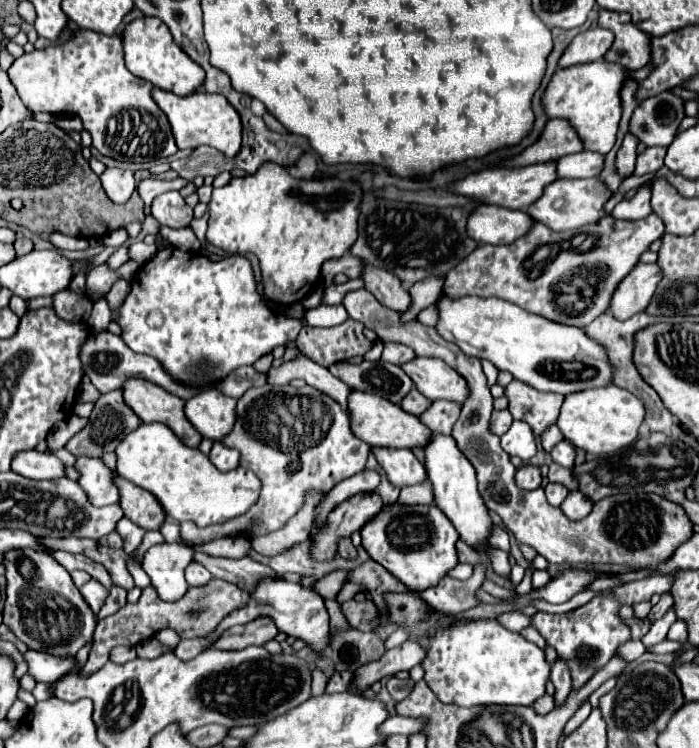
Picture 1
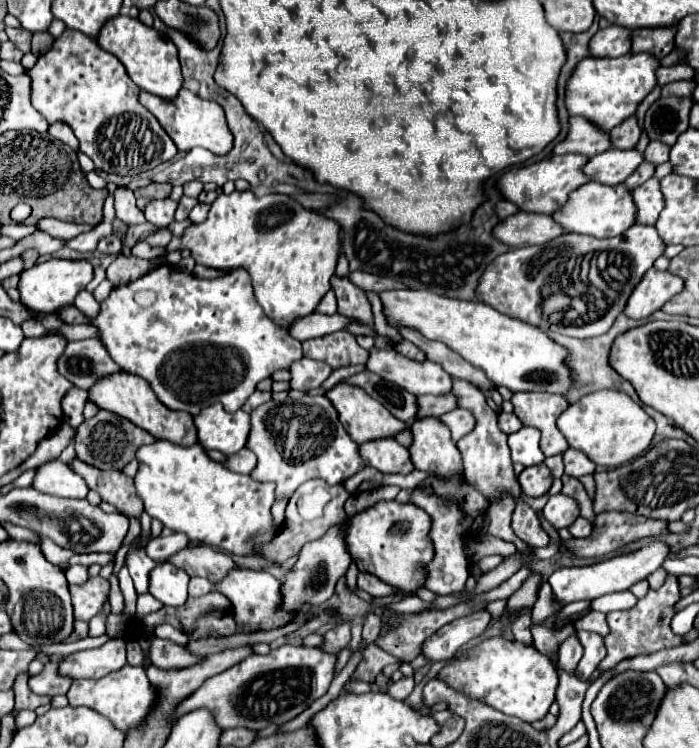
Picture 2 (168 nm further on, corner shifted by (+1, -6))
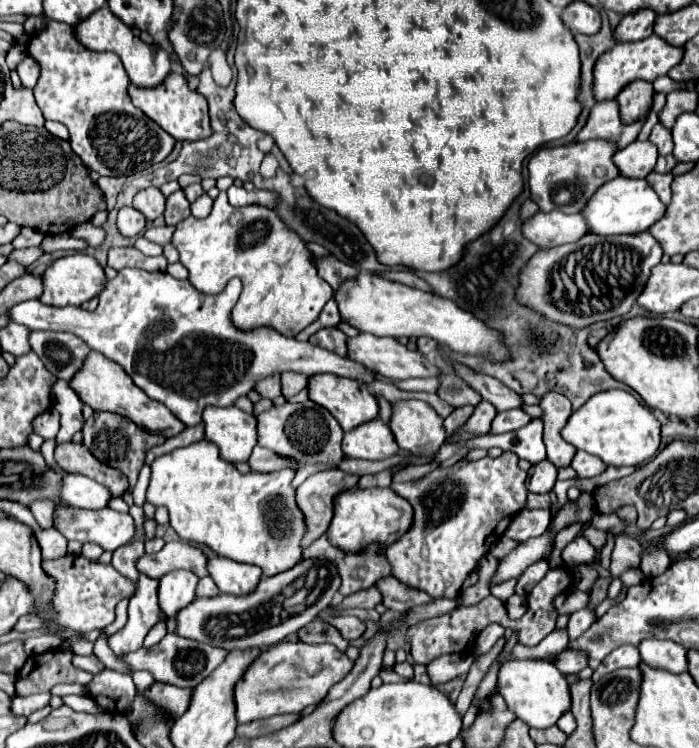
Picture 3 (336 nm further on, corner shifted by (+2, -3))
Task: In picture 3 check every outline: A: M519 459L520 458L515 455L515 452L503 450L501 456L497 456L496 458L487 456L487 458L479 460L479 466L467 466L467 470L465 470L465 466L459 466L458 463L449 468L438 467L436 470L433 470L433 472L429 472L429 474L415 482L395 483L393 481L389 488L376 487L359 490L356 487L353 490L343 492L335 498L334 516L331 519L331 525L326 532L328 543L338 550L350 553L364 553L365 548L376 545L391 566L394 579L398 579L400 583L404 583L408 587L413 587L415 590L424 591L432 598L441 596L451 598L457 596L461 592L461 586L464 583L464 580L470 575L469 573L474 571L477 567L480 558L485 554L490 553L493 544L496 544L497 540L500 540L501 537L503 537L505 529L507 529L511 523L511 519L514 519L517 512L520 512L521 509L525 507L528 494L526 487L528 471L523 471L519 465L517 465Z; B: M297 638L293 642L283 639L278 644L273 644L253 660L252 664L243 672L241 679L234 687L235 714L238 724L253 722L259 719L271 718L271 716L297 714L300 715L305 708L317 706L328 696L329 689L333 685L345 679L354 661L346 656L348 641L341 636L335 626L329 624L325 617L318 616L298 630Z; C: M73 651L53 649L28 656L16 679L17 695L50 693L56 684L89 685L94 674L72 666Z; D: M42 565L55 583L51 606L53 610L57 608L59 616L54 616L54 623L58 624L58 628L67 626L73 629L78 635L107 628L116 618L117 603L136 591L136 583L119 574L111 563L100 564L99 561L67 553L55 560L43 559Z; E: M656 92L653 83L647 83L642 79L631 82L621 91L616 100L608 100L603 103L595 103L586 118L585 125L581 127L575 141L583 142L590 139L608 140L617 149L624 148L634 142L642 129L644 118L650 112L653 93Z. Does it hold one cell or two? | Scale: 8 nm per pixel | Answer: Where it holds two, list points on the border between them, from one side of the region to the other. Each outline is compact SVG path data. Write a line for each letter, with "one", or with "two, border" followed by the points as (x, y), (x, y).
A: two, border (389, 487), (410, 505), (413, 510), (413, 521), (408, 530), (394, 540), (383, 552)
B: two, border (297, 638), (309, 643), (332, 643), (343, 653)
C: one
D: one
E: two, border (616, 100), (619, 118), (624, 124), (643, 119)

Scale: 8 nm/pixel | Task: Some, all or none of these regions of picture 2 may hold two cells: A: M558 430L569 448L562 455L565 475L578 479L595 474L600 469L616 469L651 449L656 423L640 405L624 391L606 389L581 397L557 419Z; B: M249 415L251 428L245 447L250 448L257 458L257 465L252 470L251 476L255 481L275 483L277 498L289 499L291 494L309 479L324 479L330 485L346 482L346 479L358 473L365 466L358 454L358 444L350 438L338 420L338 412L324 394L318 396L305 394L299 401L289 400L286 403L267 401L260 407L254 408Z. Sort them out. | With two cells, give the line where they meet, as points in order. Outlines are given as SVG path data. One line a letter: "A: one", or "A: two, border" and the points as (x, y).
A: two, border (569, 448), (573, 447), (581, 450), (599, 469)
B: one

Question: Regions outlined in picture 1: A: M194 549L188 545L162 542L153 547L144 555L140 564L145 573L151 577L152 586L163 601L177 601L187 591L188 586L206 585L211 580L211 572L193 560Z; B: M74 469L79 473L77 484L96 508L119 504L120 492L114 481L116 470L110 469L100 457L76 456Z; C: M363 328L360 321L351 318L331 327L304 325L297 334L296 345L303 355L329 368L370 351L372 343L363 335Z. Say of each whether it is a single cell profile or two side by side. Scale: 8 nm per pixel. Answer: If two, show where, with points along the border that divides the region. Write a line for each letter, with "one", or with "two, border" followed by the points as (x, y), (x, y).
A: two, border (192, 559), (186, 565), (183, 572), (188, 585)
B: one
C: one

